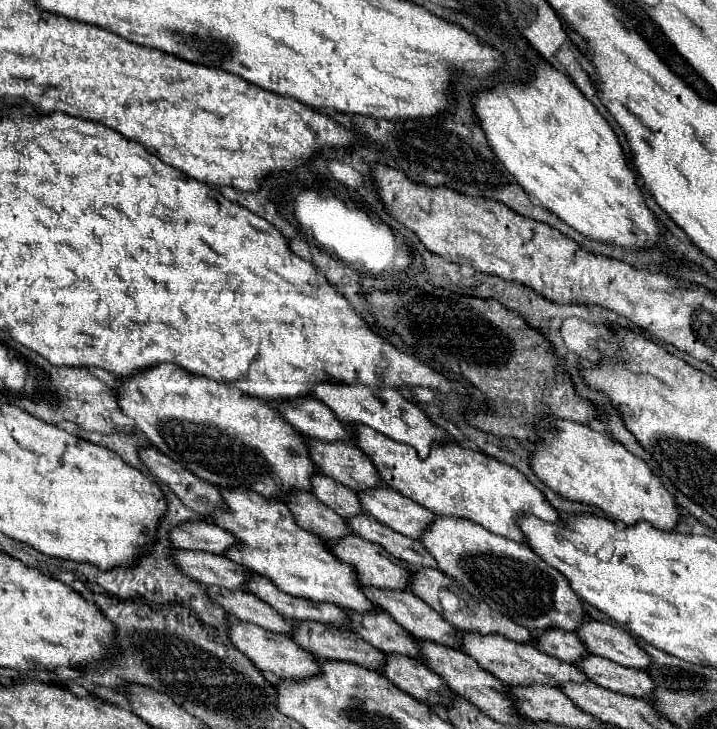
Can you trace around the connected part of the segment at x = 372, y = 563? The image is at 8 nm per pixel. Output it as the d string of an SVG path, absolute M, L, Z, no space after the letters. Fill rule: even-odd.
M345 535L339 541L325 541L325 545L341 563L355 569L361 585L405 589L409 583L409 567L393 555L387 557L387 551L371 541Z

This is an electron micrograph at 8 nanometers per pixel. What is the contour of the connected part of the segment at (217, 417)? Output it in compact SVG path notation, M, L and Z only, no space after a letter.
M159 363L155 367L149 367L149 369L143 369L139 373L133 373L131 377L121 377L119 379L119 385L115 387L115 397L117 397L117 403L119 403L119 409L131 417L137 425L137 431L143 433L151 445L155 445L161 453L165 453L167 457L179 461L179 465L183 465L185 469L189 469L191 473L195 473L199 479L203 481L211 481L213 485L243 485L243 487L249 487L257 493L263 493L267 497L277 497L283 489L283 493L291 491L291 489L301 489L301 491L309 491L311 489L311 475L317 471L315 465L311 463L309 455L307 455L307 447L303 443L303 435L297 433L291 425L287 425L279 413L275 409L271 409L263 399L257 399L257 397L251 397L251 395L245 395L243 391L239 389L229 389L227 385L223 383L217 383L213 379L207 379L207 377L201 377L201 375L193 375L193 373L187 373L185 369L179 369L179 365L173 365L173 363Z

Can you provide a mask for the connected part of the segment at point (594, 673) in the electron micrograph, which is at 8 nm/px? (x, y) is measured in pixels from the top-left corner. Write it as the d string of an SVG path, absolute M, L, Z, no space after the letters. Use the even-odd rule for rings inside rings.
M585 655L579 663L575 663L575 667L583 671L591 683L621 695L649 697L653 689L653 683L643 669L623 667L599 655Z

